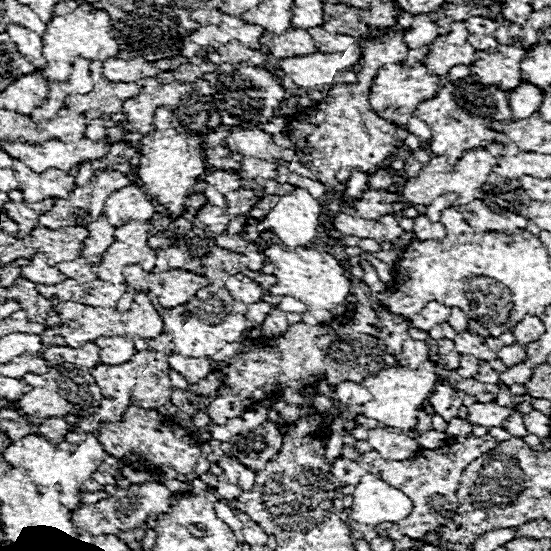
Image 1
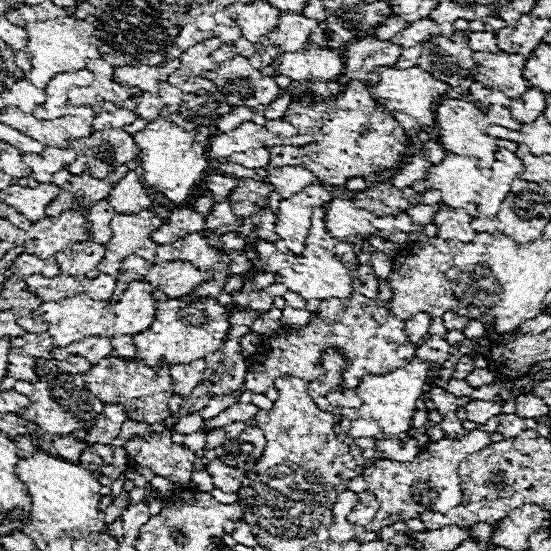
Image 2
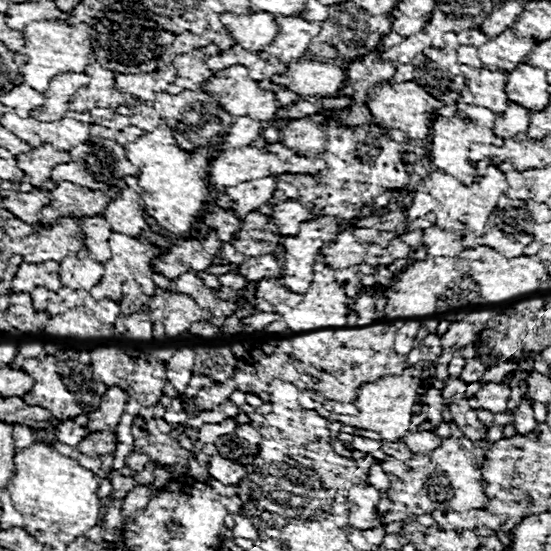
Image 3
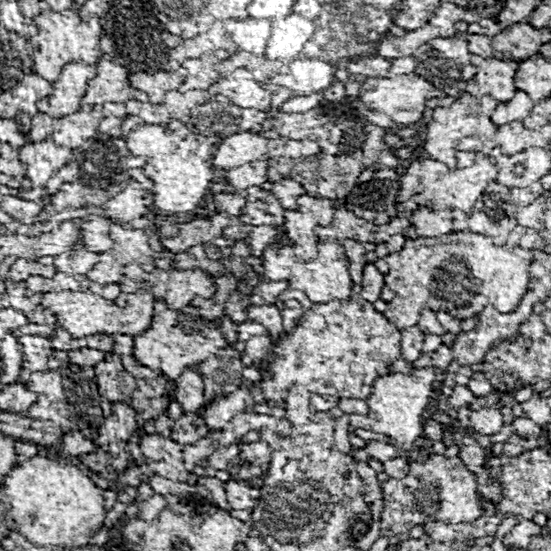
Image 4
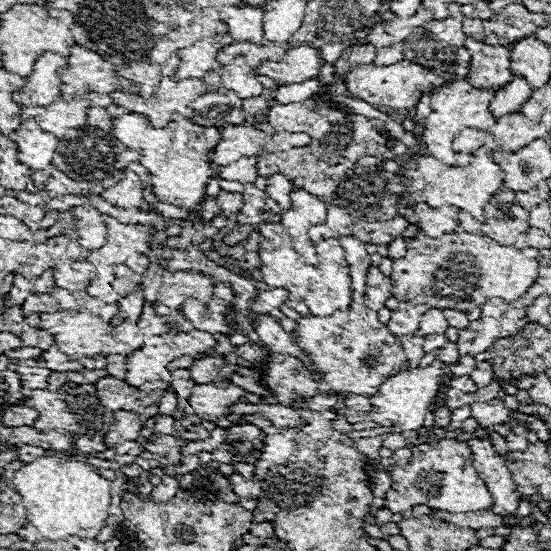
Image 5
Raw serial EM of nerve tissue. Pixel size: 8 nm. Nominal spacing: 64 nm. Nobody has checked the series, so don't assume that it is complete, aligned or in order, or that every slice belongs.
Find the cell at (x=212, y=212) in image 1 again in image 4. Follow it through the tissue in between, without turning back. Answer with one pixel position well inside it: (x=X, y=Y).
(x=237, y=231)

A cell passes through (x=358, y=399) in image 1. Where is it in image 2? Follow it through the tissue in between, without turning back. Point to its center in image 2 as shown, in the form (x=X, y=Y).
(x=342, y=398)

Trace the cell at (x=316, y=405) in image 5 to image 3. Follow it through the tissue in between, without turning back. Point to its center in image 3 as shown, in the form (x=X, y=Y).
(x=309, y=402)

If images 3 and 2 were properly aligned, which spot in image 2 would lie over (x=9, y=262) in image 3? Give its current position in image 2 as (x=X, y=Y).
(x=9, y=253)

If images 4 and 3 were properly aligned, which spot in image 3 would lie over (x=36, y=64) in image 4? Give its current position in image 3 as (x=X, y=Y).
(x=23, y=76)

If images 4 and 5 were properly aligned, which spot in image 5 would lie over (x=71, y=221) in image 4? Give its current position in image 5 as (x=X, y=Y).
(x=66, y=209)

